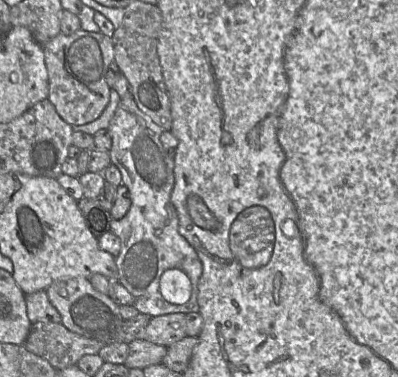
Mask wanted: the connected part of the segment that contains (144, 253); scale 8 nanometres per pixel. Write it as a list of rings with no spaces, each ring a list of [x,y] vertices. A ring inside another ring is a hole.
[[[133,98],[120,100],[107,130],[112,138],[112,146],[108,151],[111,162],[120,170],[122,184],[128,188],[132,201],[128,213],[122,219],[112,219],[110,223],[109,231],[117,235],[121,241],[120,252],[115,257],[116,281],[135,298],[133,306],[142,314],[154,317],[169,313],[198,312],[198,282],[202,276],[203,266],[195,249],[178,231],[178,214],[171,202],[171,193],[175,183],[174,158],[168,154],[160,141],[160,135],[164,130],[138,108]],[[172,268],[180,269],[190,278],[191,296],[184,304],[171,304],[160,293],[160,277],[166,270]]]

